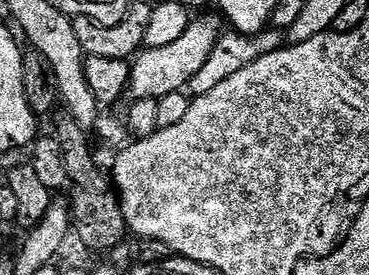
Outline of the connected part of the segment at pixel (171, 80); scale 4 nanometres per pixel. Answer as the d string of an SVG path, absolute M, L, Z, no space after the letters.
M195 17L189 23L184 32L184 36L180 36L180 40L176 40L173 44L168 44L164 48L146 48L141 51L133 59L130 68L130 85L129 93L134 98L156 98L160 99L168 96L169 93L185 91L189 87L193 77L200 72L200 68L204 67L205 61L212 55L213 48L217 44L220 37L220 29L218 30L219 19L214 18L198 18Z

